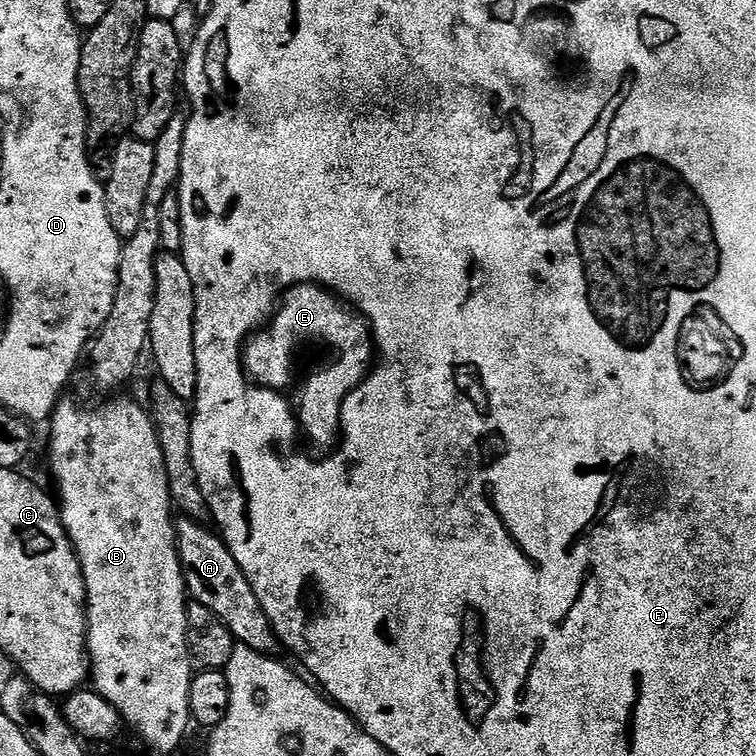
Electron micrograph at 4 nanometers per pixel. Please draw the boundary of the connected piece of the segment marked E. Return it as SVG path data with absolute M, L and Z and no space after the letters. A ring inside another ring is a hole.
M298 284L284 293L267 325L255 333L242 349L242 367L259 387L284 390L292 380L292 363L296 360L296 351L303 344L325 344L328 347L328 352L332 355L328 364L322 365L317 372L309 374L308 381L300 388L300 397L294 400L299 431L303 435L305 432L309 442L317 444L318 447L324 448L323 450L331 449L339 441L342 406L350 393L364 381L374 360L374 341L367 323L355 311L352 313L347 310L352 311L345 307L331 291L315 284Z

